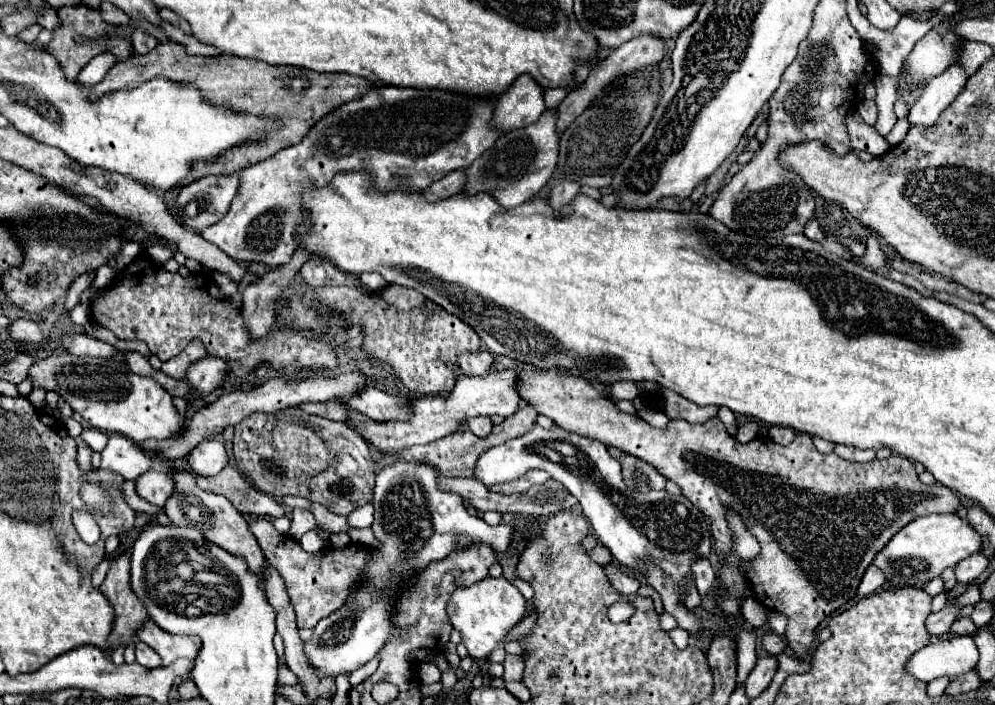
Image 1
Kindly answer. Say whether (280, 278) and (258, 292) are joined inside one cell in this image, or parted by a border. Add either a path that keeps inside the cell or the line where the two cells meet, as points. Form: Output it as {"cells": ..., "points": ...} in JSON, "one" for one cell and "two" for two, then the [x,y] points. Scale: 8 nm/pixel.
{"cells":"one","points":[[268,280]]}

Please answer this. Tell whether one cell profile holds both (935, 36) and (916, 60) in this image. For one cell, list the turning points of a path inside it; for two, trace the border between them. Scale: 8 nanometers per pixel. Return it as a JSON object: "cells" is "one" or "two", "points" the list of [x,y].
{"cells":"one","points":[[927,48]]}

